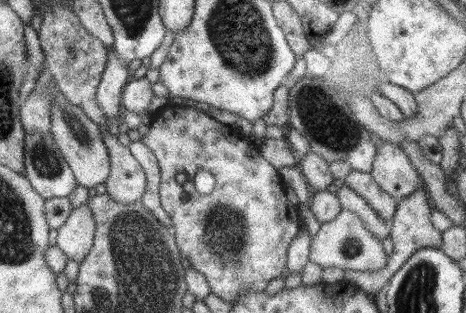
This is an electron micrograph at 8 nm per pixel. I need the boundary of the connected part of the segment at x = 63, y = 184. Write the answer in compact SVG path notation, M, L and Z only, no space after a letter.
M49 130L44 135L35 131L25 135L24 167L26 179L31 186L44 198L68 197L76 189L75 175L64 159L63 153L57 148L56 142Z

